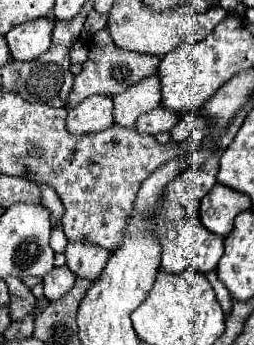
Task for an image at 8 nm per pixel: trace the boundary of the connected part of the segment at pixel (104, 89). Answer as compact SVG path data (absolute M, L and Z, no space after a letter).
M102 29L98 33L94 33L90 37L88 43L88 59L82 65L82 71L76 75L74 79L74 87L72 87L72 95L68 95L68 107L78 105L80 101L84 101L90 95L118 95L122 91L126 91L130 85L134 85L136 81L140 81L142 77L154 73L158 69L160 59L154 55L146 55L146 53L136 53L136 51L126 51L120 49L112 39L110 39L110 31Z

